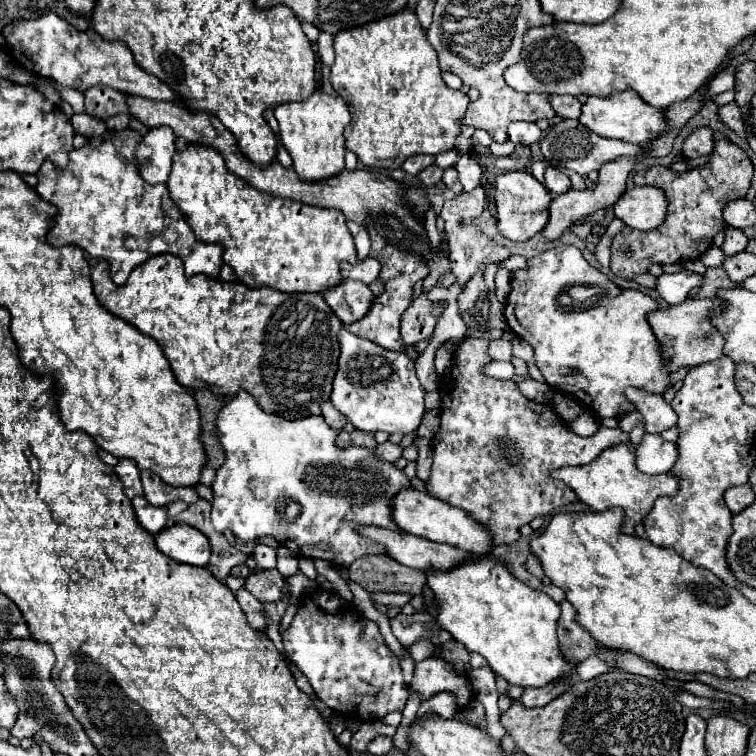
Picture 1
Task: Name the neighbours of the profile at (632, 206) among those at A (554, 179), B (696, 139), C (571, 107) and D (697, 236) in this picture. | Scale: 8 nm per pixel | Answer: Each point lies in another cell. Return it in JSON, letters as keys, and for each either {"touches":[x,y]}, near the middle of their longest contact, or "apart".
{"A":"apart","B":"apart","C":"apart","D":{"touches":[666,210]}}

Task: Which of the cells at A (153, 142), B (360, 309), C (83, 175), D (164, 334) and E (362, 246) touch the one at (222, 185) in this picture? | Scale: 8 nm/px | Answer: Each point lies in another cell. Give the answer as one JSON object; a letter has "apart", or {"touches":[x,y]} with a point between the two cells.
{"A":{"touches":[171,167]},"B":{"touches":[342,281]},"C":{"touches":[191,227]},"D":{"touches":[277,289]},"E":{"touches":[354,243]}}

